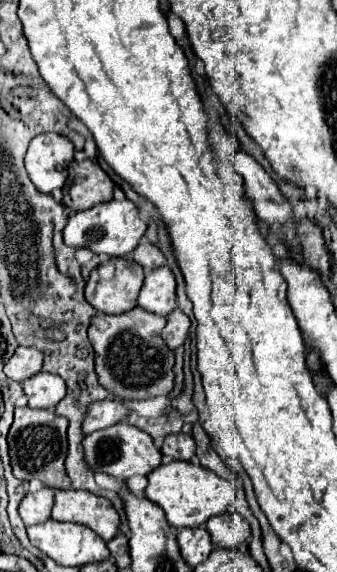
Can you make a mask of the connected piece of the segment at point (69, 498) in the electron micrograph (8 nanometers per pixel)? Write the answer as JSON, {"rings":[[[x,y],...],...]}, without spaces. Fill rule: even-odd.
{"rings":[[[56,490],[52,520],[80,522],[106,542],[116,536],[120,524],[120,516],[112,502],[86,490]]]}

